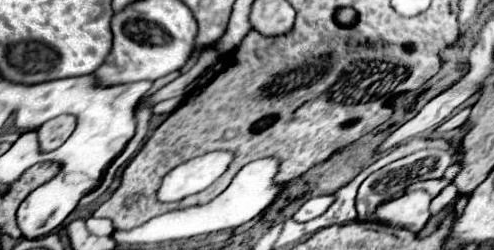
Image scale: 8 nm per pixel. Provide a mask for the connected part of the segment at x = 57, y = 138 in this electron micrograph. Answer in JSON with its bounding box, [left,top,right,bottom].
[36,116,76,152]

